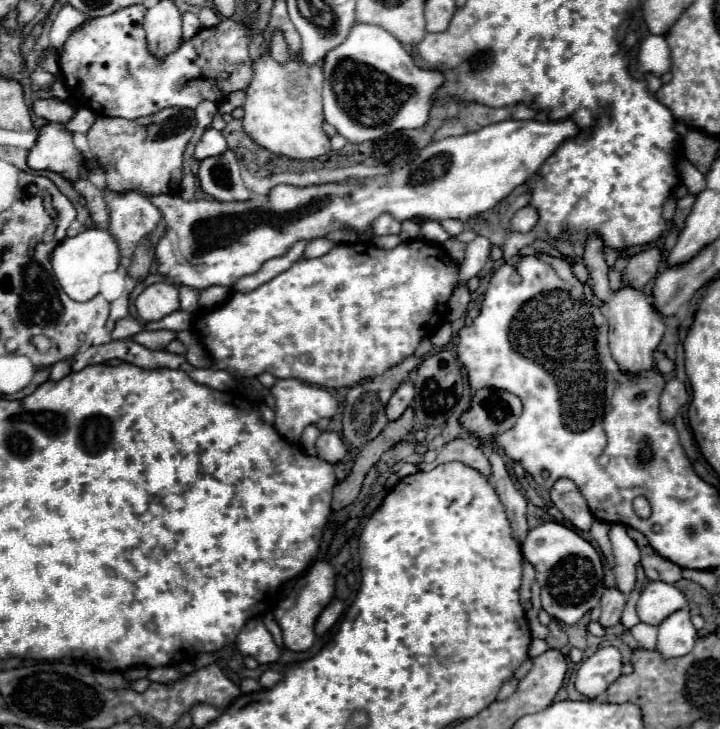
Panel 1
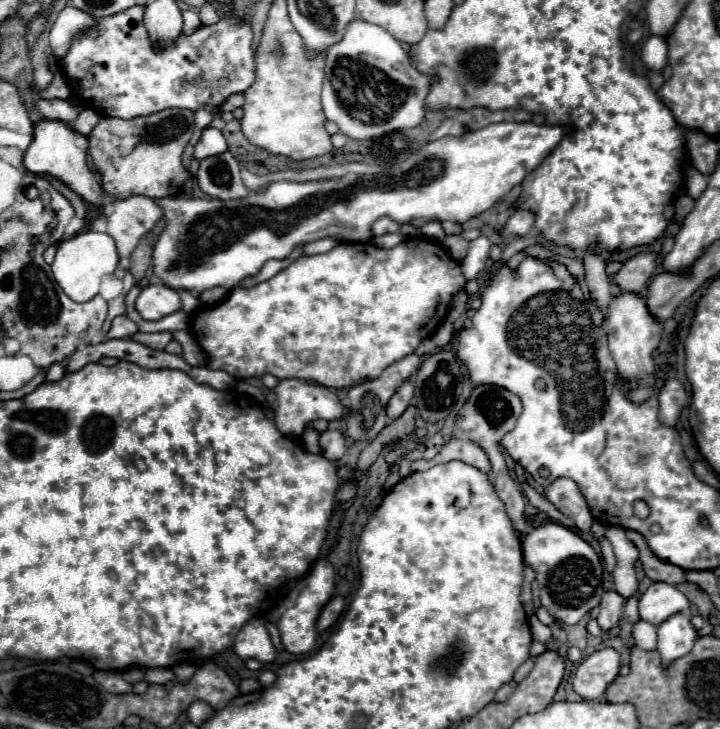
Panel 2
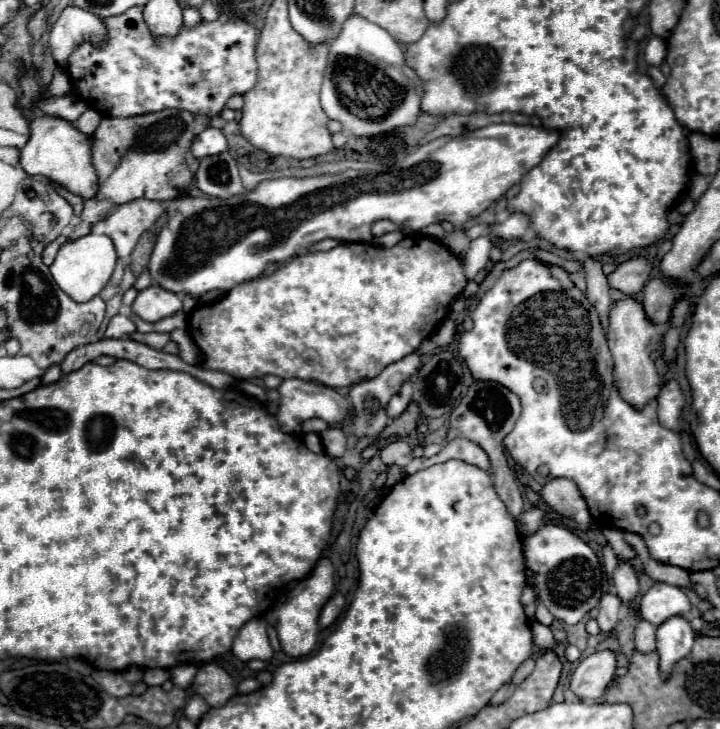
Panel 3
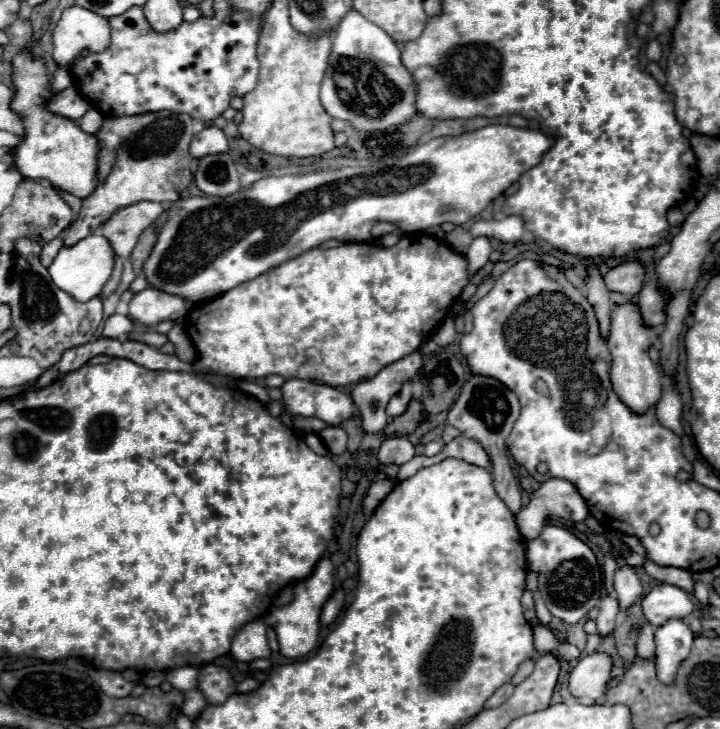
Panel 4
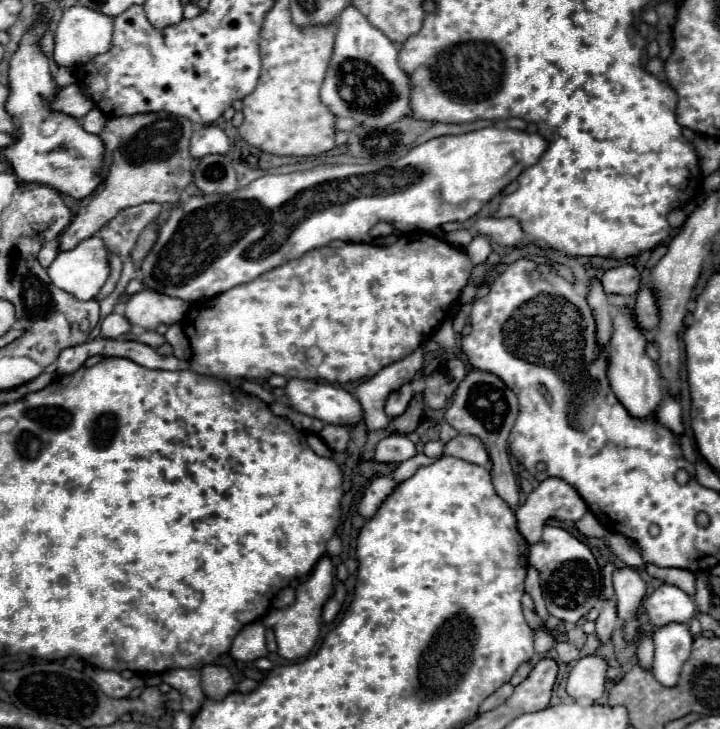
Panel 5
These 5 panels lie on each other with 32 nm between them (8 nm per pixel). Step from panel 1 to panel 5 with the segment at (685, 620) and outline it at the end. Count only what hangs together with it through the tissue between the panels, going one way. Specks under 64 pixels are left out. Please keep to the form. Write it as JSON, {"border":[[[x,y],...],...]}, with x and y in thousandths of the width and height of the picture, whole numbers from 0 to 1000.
{"border":[[[931,853],[908,867],[908,927],[922,941],[936,941],[942,936],[942,925],[947,911],[956,905],[961,889],[961,870],[953,856]]]}

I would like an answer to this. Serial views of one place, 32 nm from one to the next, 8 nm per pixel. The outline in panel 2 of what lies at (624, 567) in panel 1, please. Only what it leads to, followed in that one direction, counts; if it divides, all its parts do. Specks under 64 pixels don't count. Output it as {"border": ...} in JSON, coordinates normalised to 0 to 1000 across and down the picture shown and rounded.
{"border":[[[847,722],[842,727],[844,741],[853,749],[856,760],[856,779],[853,779],[853,801],[856,812],[861,812],[867,820],[878,818],[886,809],[886,796],[882,782],[886,768],[886,754],[878,749],[878,743],[869,738],[869,727],[864,722]]]}

